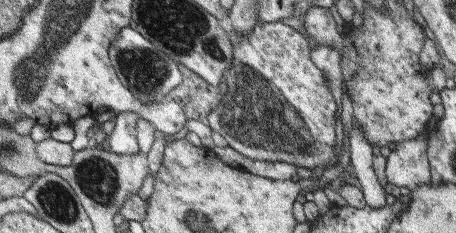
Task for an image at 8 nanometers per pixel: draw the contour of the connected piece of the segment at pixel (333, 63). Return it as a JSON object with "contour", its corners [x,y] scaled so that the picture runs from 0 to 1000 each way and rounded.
{"contour":[[[721,193],[693,197],[691,223],[682,232],[682,266],[708,305],[708,322],[713,322],[713,339],[719,348],[724,403],[730,403],[739,446],[746,442],[748,412],[754,399],[746,258],[748,227],[743,227],[743,210],[721,202]]]}

